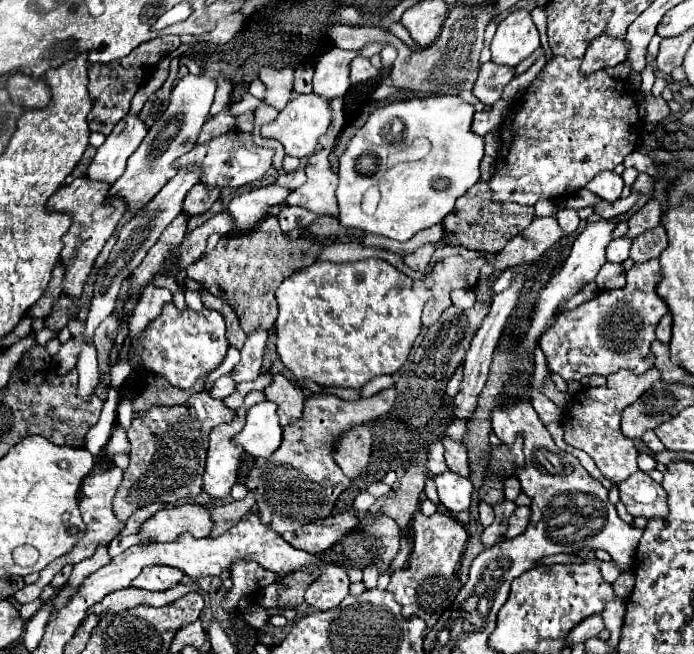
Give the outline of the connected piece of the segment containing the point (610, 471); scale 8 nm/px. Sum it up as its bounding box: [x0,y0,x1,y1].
[563,368,661,484]

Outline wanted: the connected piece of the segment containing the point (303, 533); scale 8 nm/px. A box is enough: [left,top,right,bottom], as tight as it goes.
[283,512,359,554]

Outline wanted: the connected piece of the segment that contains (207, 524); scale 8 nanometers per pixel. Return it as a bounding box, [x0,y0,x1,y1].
[137,504,213,542]

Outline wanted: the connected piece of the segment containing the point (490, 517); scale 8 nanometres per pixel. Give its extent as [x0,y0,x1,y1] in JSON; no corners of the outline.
[479,502,495,526]

